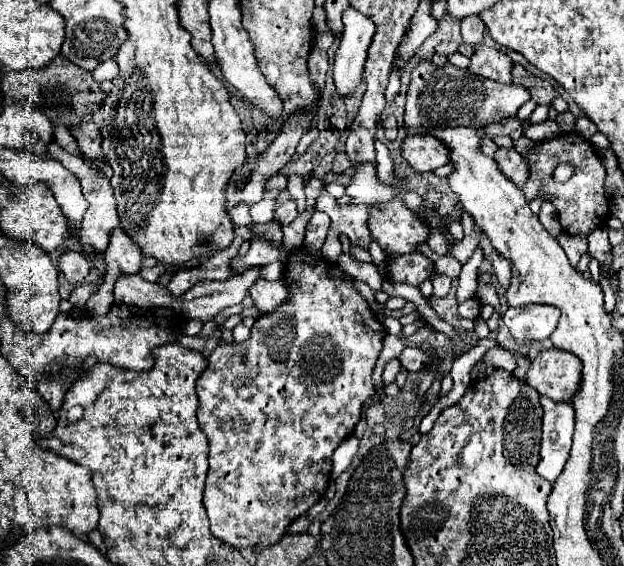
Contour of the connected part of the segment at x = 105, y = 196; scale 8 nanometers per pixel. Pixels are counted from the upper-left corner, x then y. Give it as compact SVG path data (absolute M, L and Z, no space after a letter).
M55 143L49 145L49 153L51 153L51 157L55 157L57 161L61 161L71 173L77 175L77 179L81 181L81 187L83 187L83 195L85 195L87 201L89 201L89 209L87 209L87 213L85 213L85 217L83 217L83 227L81 227L81 243L83 243L83 245L89 245L95 255L105 253L113 229L119 227L119 217L117 217L117 211L115 211L113 187L109 185L107 175L101 175L99 171L87 167L83 161L73 161L73 163L71 163L71 155L69 155L69 153L63 153L63 149L59 149L59 145L55 145Z

